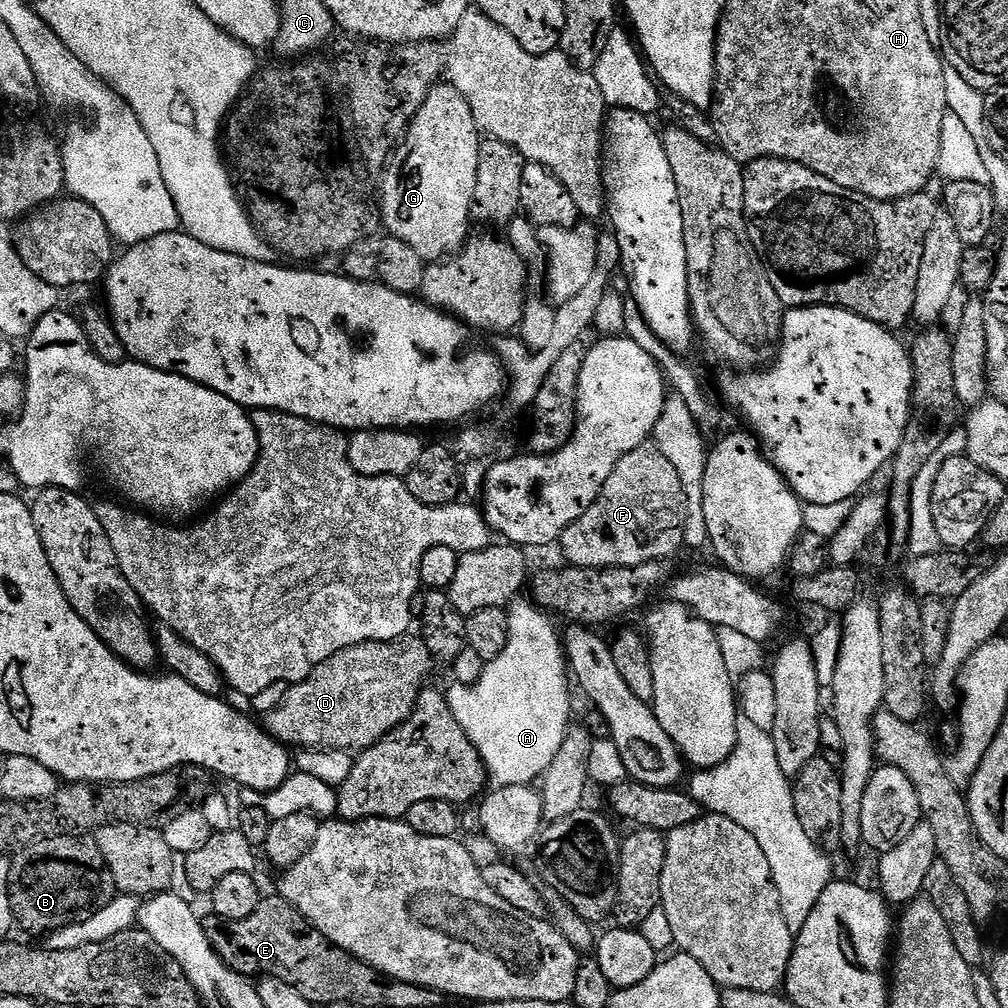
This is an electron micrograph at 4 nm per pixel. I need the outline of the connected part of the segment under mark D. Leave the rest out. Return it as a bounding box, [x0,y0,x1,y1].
[263,634,434,754]

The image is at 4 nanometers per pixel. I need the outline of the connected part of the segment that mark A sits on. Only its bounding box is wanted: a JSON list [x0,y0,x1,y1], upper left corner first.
[446,603,572,786]

